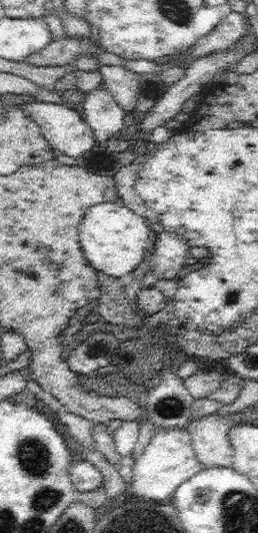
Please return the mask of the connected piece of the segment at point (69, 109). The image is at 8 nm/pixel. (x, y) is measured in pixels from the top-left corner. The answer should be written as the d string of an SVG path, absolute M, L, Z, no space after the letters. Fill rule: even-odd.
M35 100L18 106L40 125L42 136L60 154L79 157L97 143L94 131L79 109L68 102L54 104Z

